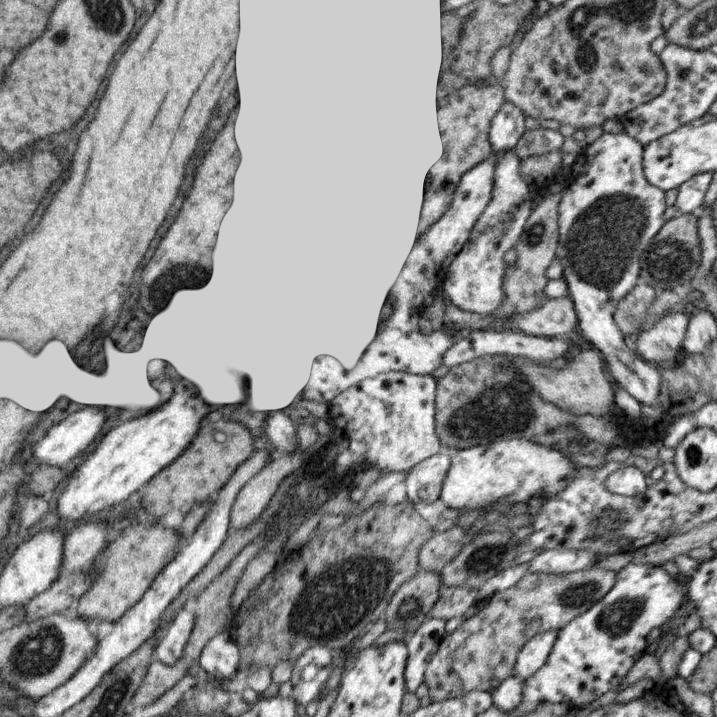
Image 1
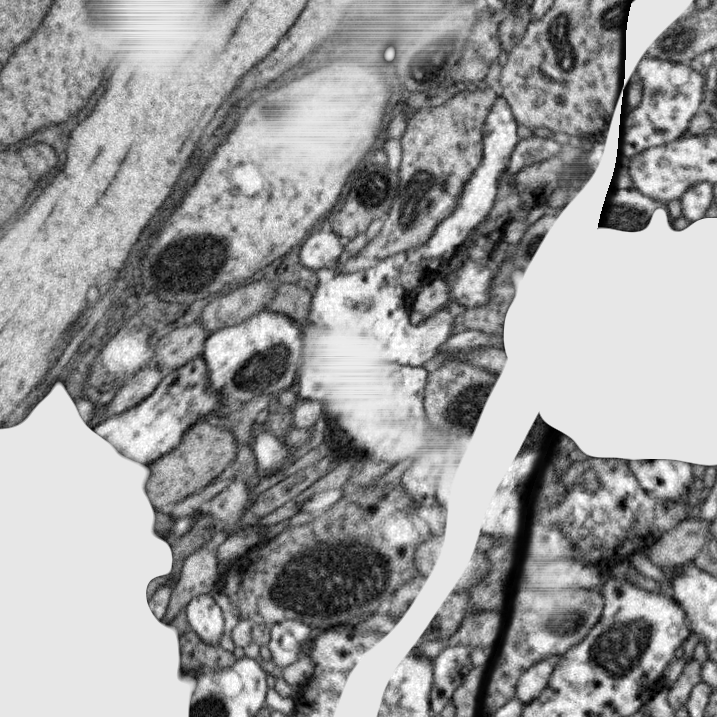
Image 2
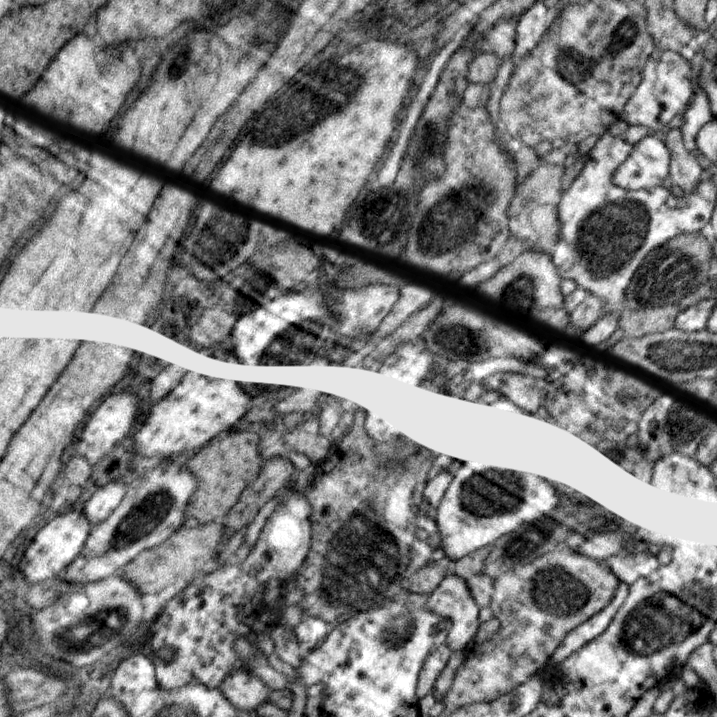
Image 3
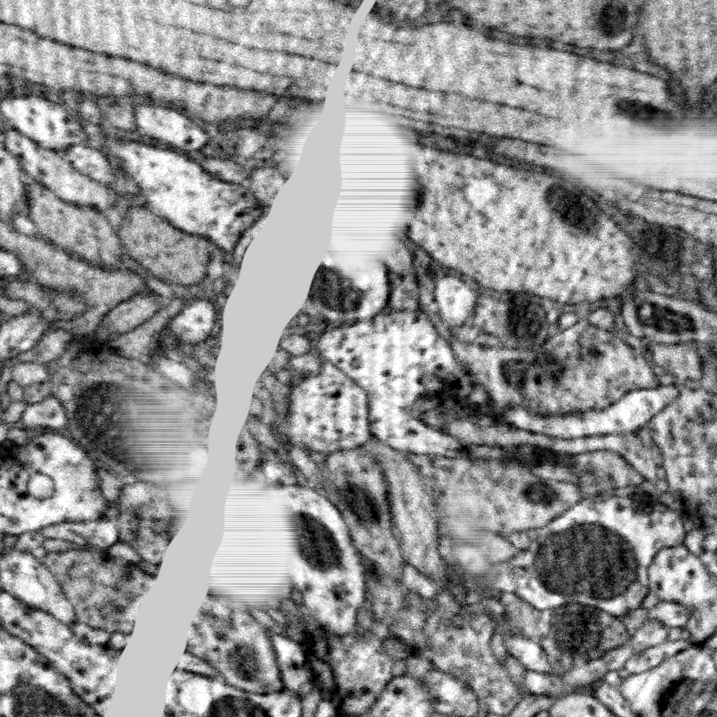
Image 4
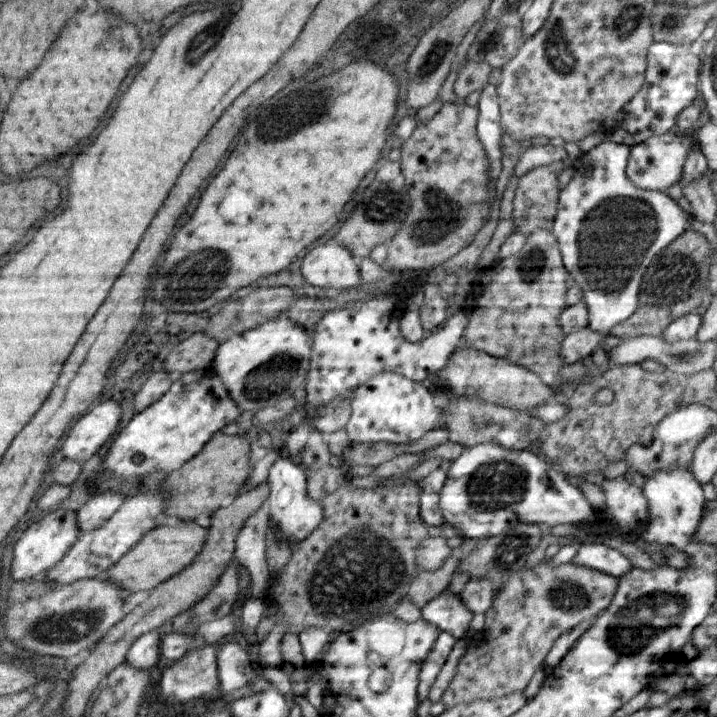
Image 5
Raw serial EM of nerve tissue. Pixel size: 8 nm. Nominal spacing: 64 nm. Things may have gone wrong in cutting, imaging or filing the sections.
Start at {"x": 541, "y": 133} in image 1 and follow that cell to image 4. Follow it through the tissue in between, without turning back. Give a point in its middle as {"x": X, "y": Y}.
{"x": 631, "y": 449}

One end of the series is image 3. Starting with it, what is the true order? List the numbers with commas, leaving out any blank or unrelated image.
3, 5, 4, 2, 1

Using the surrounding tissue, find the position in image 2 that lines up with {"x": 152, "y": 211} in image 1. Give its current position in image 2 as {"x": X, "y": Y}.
{"x": 154, "y": 189}

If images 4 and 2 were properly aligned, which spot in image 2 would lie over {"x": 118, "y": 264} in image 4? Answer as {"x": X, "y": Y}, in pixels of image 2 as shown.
{"x": 182, "y": 518}

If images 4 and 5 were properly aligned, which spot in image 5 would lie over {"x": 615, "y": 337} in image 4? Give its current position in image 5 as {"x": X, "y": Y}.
{"x": 425, "y": 121}

